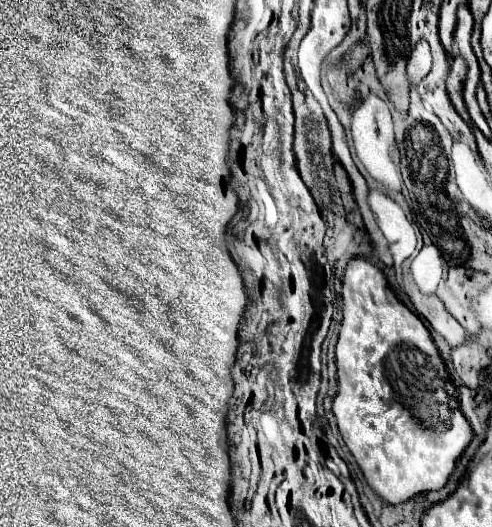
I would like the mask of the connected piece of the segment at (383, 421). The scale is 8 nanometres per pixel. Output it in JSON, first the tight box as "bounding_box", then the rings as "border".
{"bounding_box":[332,258,472,504],"border":[[[352,258],[344,270],[344,280],[342,280],[342,312],[344,312],[344,318],[342,318],[342,328],[340,328],[340,336],[338,336],[338,344],[336,344],[336,366],[338,366],[338,396],[334,398],[332,402],[332,412],[338,420],[338,428],[340,428],[340,434],[348,446],[348,450],[352,452],[352,456],[356,458],[368,486],[380,496],[384,498],[388,504],[400,504],[400,502],[406,502],[410,500],[414,494],[420,494],[420,492],[428,492],[428,490],[440,490],[446,482],[448,482],[448,476],[450,472],[454,470],[454,464],[456,460],[460,458],[460,454],[464,452],[464,448],[470,444],[472,440],[472,428],[470,424],[466,422],[464,414],[458,410],[458,402],[454,398],[452,392],[448,392],[448,370],[432,342],[432,336],[430,332],[426,330],[426,326],[422,324],[422,320],[412,314],[402,302],[398,302],[398,298],[394,296],[394,292],[390,290],[388,282],[386,282],[386,276],[374,266],[370,264],[368,260],[364,258]]]}

